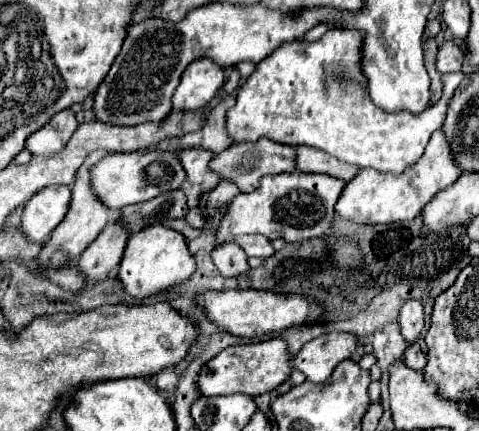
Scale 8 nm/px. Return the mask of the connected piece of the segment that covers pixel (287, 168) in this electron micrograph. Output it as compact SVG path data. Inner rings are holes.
M257 140L251 144L231 144L225 152L211 160L211 168L219 172L225 180L233 180L243 192L251 192L259 186L259 180L267 174L281 174L295 170L295 148L285 144L275 144L273 140Z

